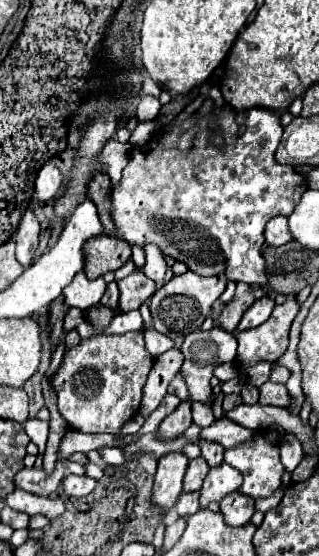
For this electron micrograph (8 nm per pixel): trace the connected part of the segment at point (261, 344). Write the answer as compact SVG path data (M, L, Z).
M288 300L282 306L274 308L266 324L260 324L258 328L246 332L236 332L238 340L236 364L240 368L250 368L262 360L264 362L278 360L288 348L288 330L298 310L300 304L296 300Z

